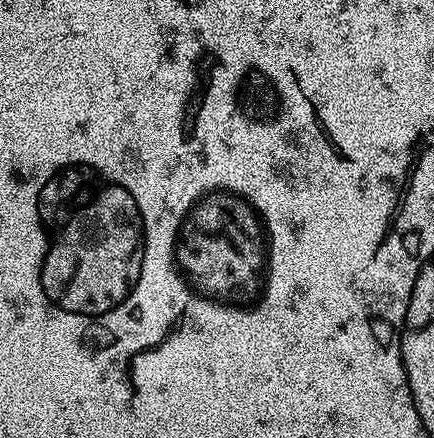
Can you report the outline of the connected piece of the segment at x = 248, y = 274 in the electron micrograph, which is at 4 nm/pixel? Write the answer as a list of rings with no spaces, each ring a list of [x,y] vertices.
[[[213,194],[197,203],[188,213],[182,235],[176,245],[176,262],[195,291],[207,294],[216,302],[244,302],[252,291],[257,291],[266,268],[266,232],[258,223],[258,217],[251,204],[231,194]]]

